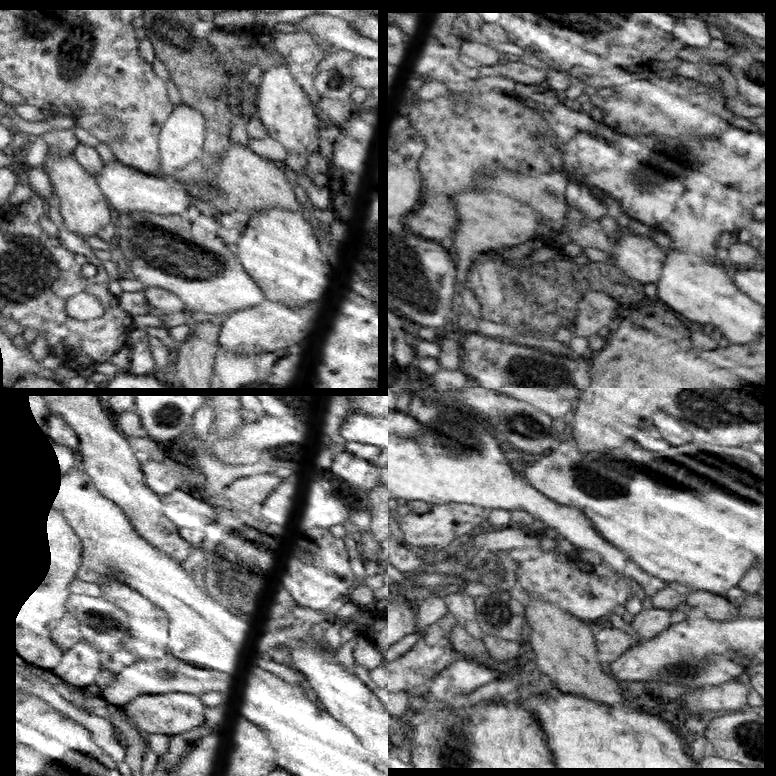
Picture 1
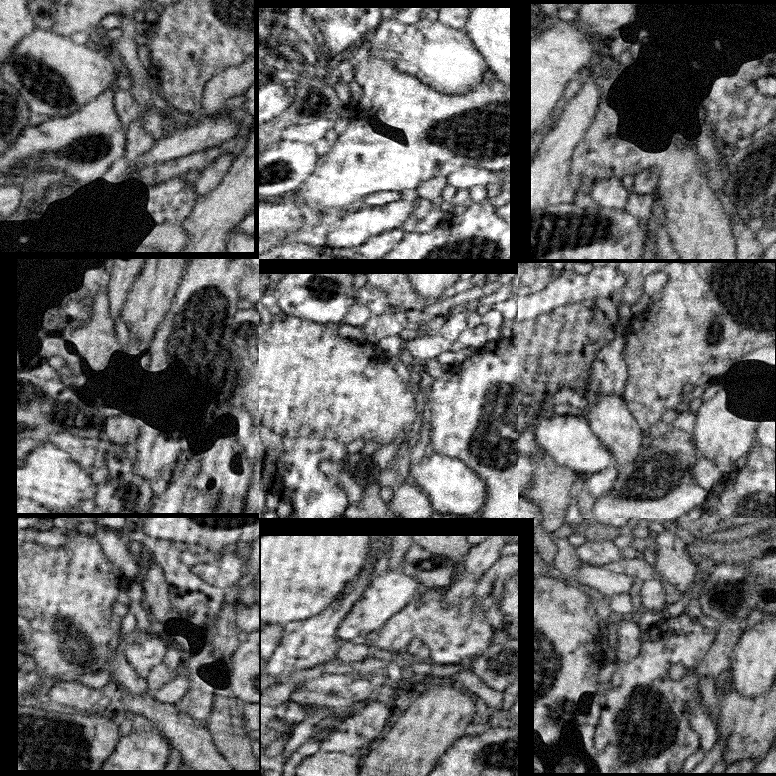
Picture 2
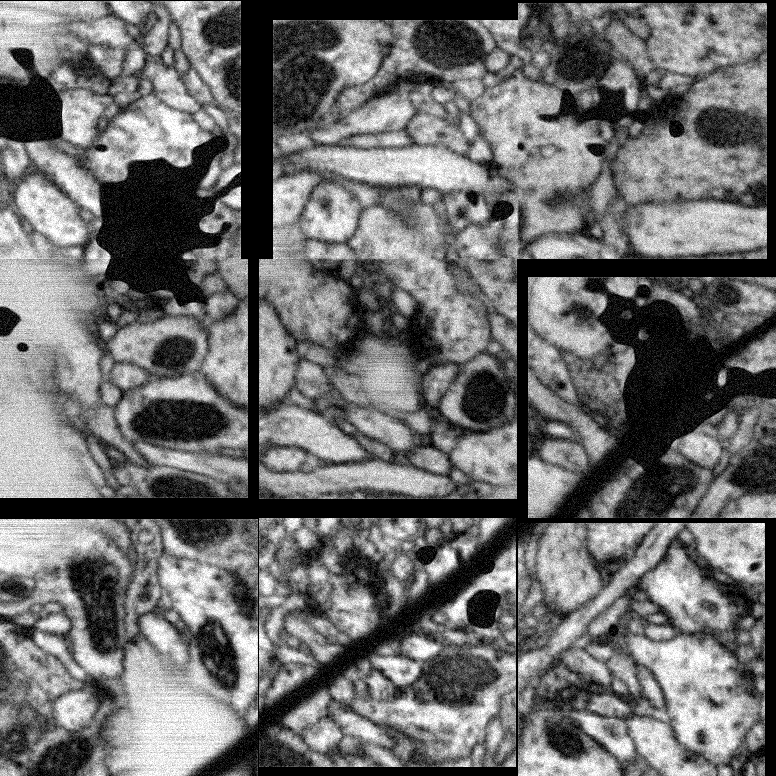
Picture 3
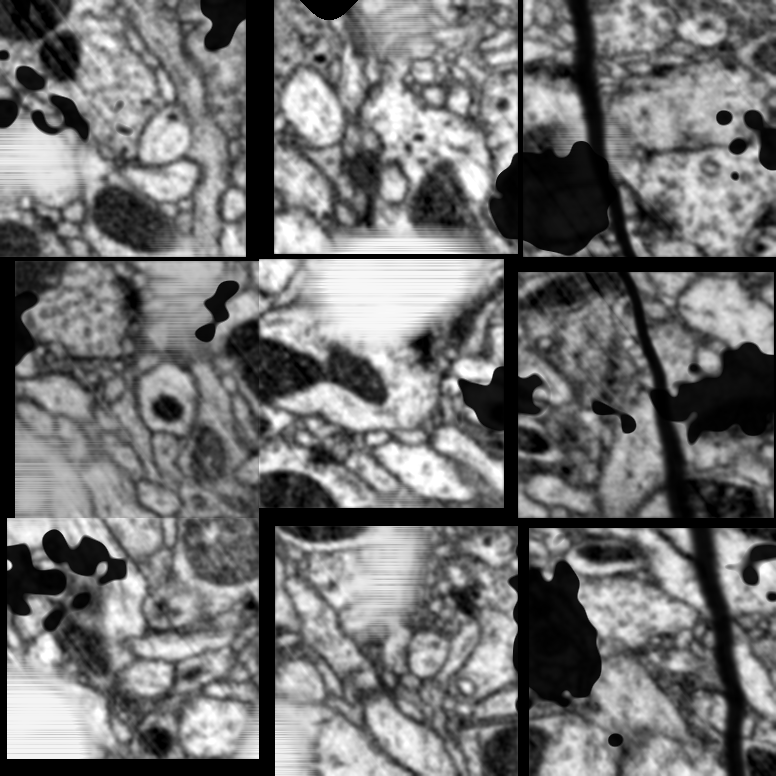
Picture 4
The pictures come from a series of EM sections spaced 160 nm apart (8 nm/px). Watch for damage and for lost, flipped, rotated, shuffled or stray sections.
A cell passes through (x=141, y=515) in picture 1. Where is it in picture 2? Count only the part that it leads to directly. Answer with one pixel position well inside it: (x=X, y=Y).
(x=151, y=295)

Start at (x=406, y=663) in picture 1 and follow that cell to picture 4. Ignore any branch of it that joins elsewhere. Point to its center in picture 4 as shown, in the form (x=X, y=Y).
(x=507, y=604)

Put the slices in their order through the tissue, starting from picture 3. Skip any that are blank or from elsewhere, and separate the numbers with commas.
3, 2, 4, 1

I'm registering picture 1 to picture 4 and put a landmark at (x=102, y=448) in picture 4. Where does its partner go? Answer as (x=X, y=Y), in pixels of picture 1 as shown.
(x=112, y=458)

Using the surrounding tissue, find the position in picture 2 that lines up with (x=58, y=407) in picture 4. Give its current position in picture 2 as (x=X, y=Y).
(x=212, y=139)

